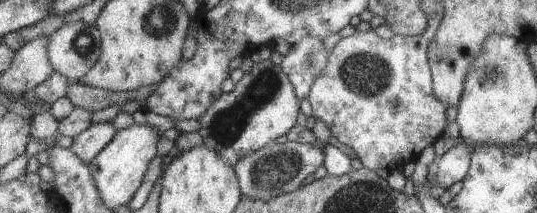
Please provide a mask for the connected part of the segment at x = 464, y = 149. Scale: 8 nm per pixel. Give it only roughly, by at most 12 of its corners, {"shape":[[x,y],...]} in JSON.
{"shape":[[463,140],[438,157],[436,184],[462,181],[473,144]]}

